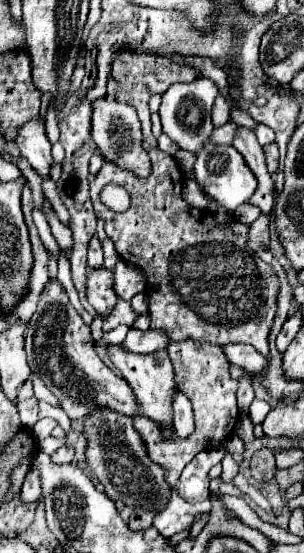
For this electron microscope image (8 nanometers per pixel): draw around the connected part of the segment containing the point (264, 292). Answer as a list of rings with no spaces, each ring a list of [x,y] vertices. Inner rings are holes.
[[[155,138],[145,140],[145,150],[153,162],[153,174],[149,178],[135,178],[131,172],[117,168],[115,164],[103,164],[99,174],[89,186],[91,202],[95,206],[97,216],[105,222],[105,232],[113,240],[117,254],[121,260],[131,262],[133,266],[145,272],[147,280],[147,296],[149,296],[149,316],[151,316],[151,330],[161,330],[167,334],[171,342],[179,340],[205,340],[209,344],[233,344],[233,342],[247,342],[255,346],[257,352],[269,356],[267,336],[273,324],[275,308],[277,308],[277,292],[279,280],[273,268],[261,262],[253,250],[247,248],[247,232],[249,226],[241,222],[233,222],[227,226],[217,226],[211,214],[191,208],[185,200],[181,200],[181,184],[183,174],[177,160],[157,148]],[[107,182],[115,182],[123,186],[131,194],[131,208],[123,214],[117,214],[105,208],[99,202],[99,192]]]

